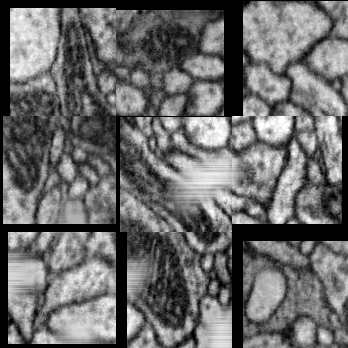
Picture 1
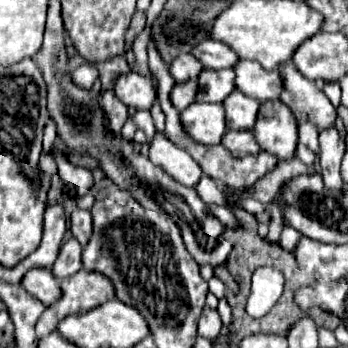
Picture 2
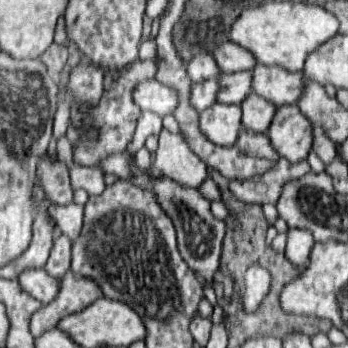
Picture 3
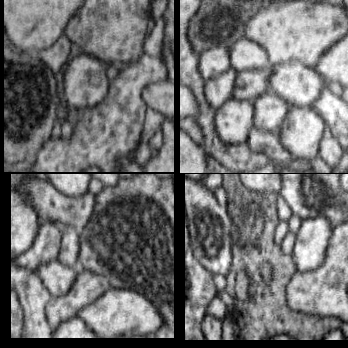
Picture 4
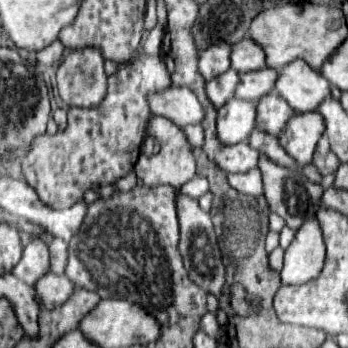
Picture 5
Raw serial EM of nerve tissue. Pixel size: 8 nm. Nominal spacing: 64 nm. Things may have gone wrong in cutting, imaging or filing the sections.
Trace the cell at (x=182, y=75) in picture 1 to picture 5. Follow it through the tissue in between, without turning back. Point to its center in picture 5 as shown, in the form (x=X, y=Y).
(x=215, y=60)

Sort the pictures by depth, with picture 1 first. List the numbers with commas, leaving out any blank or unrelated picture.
1, 2, 3, 4, 5

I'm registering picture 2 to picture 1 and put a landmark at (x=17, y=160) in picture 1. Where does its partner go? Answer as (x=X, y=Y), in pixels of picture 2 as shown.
(x=24, y=172)

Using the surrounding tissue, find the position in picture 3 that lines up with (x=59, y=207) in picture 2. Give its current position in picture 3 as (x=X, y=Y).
(x=50, y=204)

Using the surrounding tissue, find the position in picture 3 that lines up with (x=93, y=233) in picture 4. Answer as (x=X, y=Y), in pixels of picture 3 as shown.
(x=83, y=244)

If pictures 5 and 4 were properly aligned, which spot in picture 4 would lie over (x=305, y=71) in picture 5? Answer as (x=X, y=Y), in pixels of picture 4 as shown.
(x=311, y=69)

